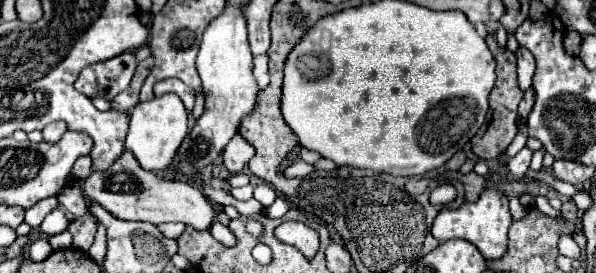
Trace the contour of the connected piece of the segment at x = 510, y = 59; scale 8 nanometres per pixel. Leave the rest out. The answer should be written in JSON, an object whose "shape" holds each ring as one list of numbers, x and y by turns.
{"shape":[[490,33,484,37,496,63,498,63,498,69,496,69,496,85,494,89,490,91,490,121,488,125,484,125,474,137,472,137,472,151,474,155,478,155,480,159,484,161,492,161,496,159,500,153,506,151,506,147,512,143,516,131,518,131,518,103,522,101,524,97,524,91,520,91,520,85,518,85,518,79,516,79,516,57,514,53,510,53,508,49,502,49,496,41,496,35]]}

